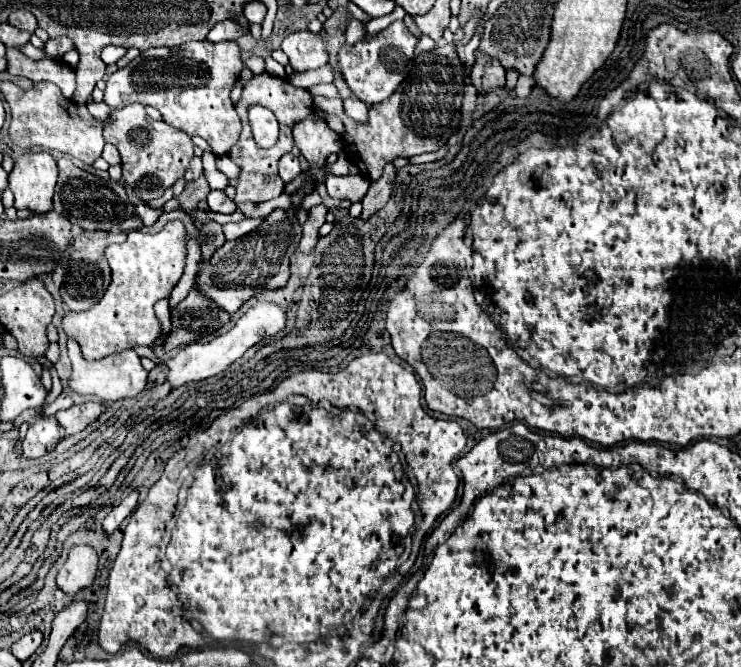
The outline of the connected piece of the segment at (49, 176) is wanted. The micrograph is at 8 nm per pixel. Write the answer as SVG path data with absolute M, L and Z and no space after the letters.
M47 151L17 157L9 173L9 189L15 195L15 207L27 207L33 213L47 213L51 209L55 183L57 163Z

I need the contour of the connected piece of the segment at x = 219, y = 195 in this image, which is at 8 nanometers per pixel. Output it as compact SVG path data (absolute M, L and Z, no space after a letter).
M211 191L207 195L207 203L209 203L209 209L217 213L233 213L237 209L237 205L223 191Z

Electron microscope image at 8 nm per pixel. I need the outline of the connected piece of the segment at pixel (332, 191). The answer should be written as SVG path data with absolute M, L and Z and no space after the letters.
M355 175L355 177L327 177L325 183L331 197L351 199L355 203L363 199L371 181L367 181L363 175Z

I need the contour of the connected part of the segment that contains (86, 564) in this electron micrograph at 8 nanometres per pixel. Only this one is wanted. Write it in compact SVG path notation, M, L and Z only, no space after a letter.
M73 545L57 573L57 585L67 593L91 585L97 575L97 553L89 545Z

